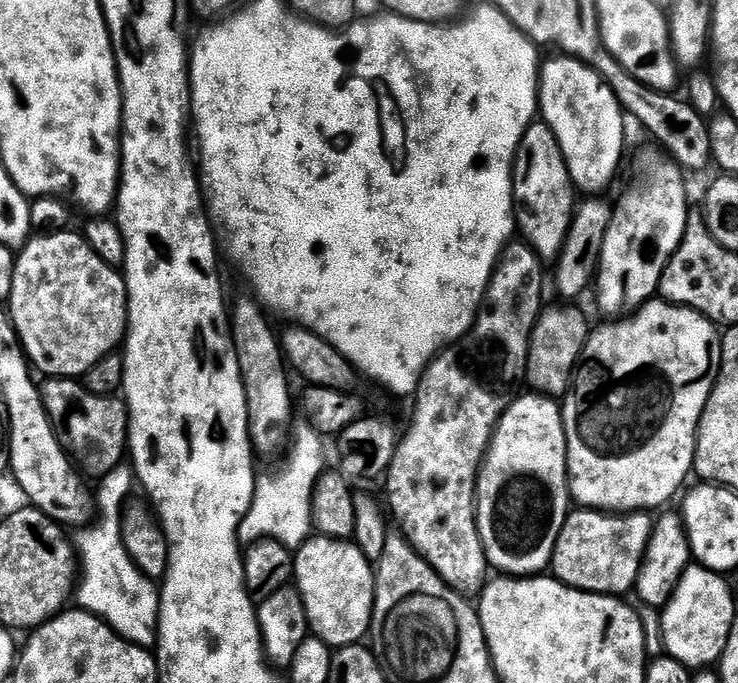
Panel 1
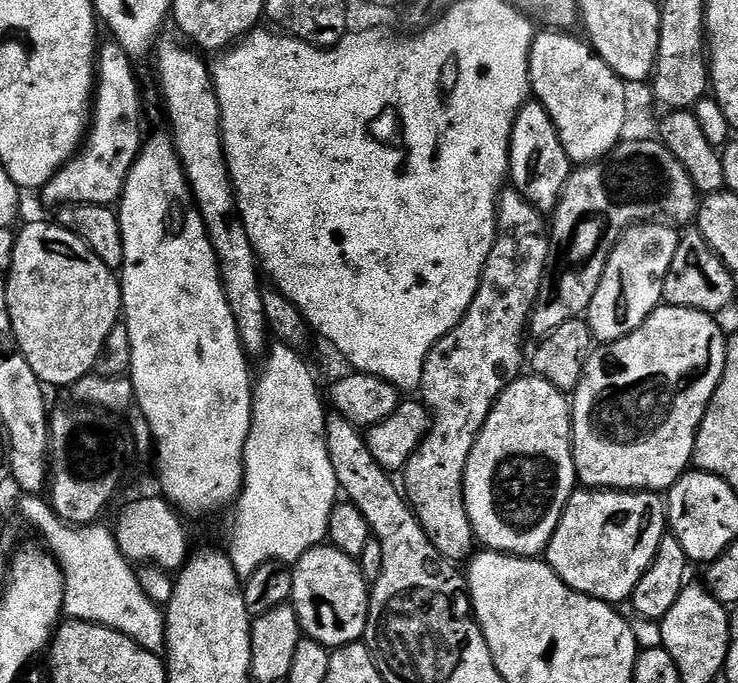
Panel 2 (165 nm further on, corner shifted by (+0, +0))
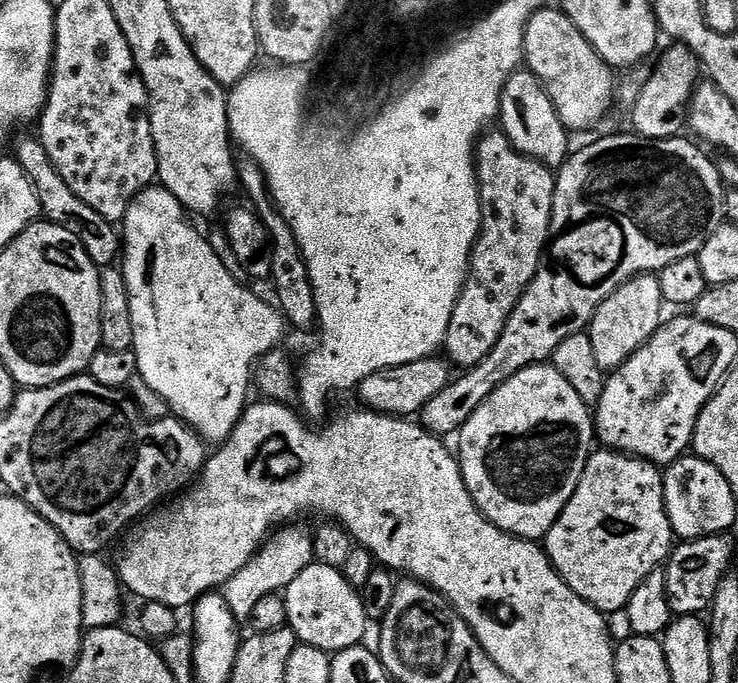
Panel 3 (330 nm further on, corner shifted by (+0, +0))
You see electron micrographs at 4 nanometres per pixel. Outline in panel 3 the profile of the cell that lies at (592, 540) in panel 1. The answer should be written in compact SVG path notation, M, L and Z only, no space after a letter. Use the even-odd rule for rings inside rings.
M615 450L599 451L593 451L589 455L578 482L578 490L574 490L570 502L544 537L542 547L560 577L568 583L570 590L574 590L574 594L578 594L586 603L593 604L601 613L616 614L621 611L620 546L626 546L624 542L632 544L634 514L660 514L662 506L658 506L658 496L664 496L664 477L657 465L649 464L646 460Z

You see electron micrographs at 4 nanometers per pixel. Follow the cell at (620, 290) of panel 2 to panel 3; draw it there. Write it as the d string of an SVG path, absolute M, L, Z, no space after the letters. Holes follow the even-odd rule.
M652 274L627 280L614 294L607 296L592 315L592 323L586 329L594 346L594 358L598 358L598 366L605 370L615 370L625 364L660 327L660 304L664 303L659 279Z

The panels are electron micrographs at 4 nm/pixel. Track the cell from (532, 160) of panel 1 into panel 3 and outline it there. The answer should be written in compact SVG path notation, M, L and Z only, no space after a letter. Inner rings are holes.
M517 70L509 76L504 93L500 96L498 124L504 135L508 137L508 141L519 152L540 161L541 164L547 164L553 170L559 169L570 155L570 147L568 148L570 134L560 123L556 107L544 92L539 78L530 71Z

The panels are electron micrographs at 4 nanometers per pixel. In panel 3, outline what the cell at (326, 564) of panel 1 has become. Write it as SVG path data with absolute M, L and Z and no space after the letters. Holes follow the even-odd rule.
M312 562L297 574L282 595L288 615L287 627L292 629L297 641L323 652L335 654L357 647L363 641L360 639L364 631L370 627L361 593L352 587L339 568Z

